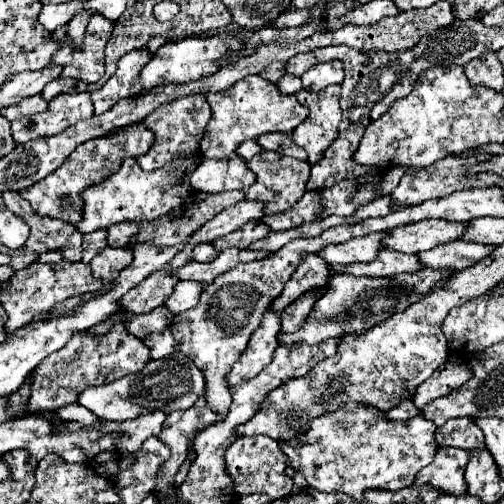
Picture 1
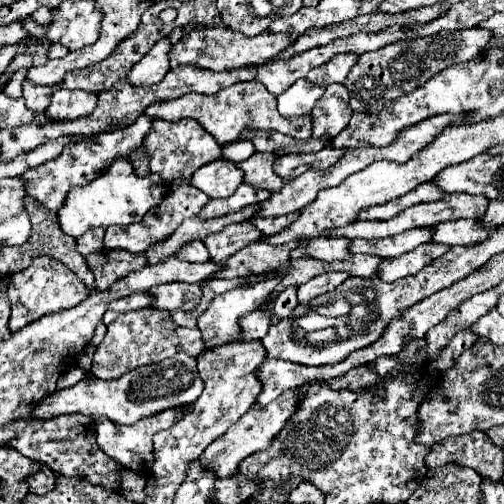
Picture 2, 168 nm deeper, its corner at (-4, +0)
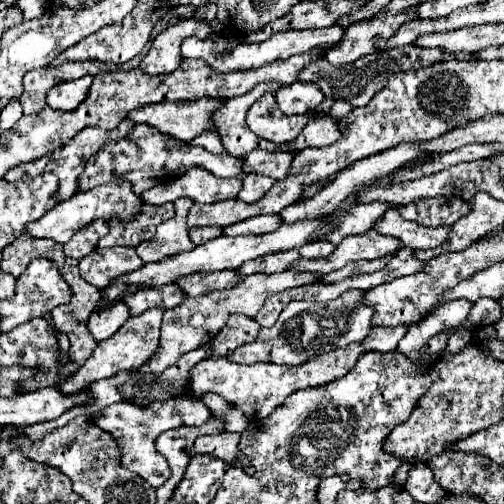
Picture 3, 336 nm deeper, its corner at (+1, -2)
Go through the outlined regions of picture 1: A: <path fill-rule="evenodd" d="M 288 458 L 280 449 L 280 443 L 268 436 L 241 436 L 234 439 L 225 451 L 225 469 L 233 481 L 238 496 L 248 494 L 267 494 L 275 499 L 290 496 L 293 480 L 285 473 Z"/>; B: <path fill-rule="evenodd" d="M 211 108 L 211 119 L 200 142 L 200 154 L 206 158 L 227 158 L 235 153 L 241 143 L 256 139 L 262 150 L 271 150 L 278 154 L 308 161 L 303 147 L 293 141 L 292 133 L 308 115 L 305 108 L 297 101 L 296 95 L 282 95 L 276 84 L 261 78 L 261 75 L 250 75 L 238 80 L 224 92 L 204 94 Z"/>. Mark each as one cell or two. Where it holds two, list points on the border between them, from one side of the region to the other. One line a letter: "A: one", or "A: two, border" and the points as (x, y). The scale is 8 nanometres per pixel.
A: one
B: two, border (291, 133), (271, 131), (262, 133), (256, 139)

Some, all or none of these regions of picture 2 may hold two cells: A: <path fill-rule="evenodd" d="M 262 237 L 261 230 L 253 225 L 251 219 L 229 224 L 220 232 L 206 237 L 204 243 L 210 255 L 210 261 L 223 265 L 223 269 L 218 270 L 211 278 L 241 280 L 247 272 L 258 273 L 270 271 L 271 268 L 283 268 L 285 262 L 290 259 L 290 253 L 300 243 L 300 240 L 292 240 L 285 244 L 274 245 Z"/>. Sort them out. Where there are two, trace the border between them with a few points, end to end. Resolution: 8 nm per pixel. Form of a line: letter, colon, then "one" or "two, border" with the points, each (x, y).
A: two, border (261, 239), (256, 239), (244, 245), (219, 262)

